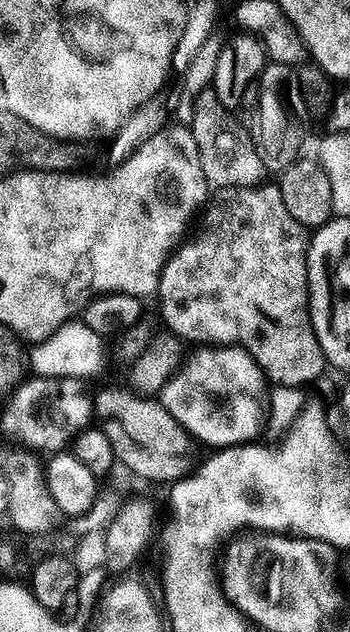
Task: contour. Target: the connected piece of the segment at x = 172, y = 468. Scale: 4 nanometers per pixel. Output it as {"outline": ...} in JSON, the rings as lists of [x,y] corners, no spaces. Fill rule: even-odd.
{"outline":[[[131,388],[100,389],[91,398],[95,424],[110,439],[117,462],[144,481],[171,483],[193,472],[193,438],[188,436],[159,400]]]}

